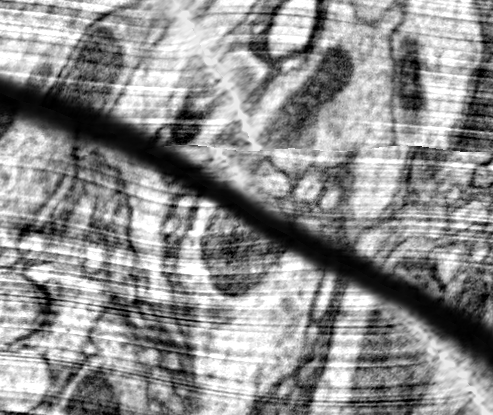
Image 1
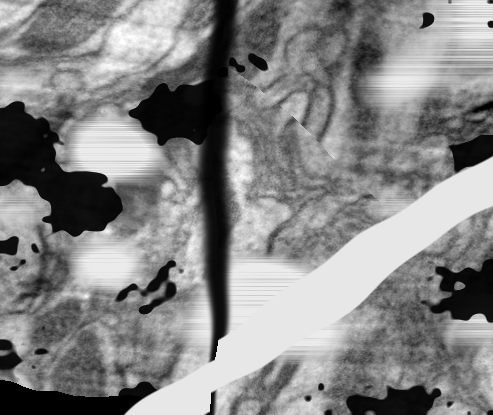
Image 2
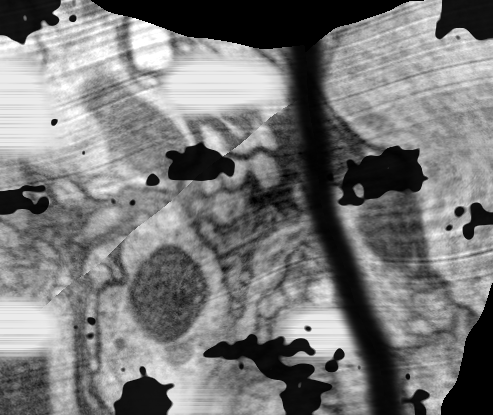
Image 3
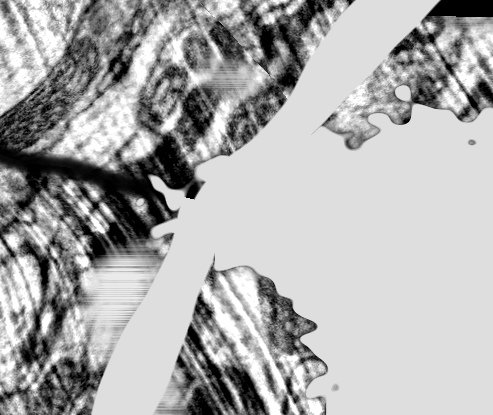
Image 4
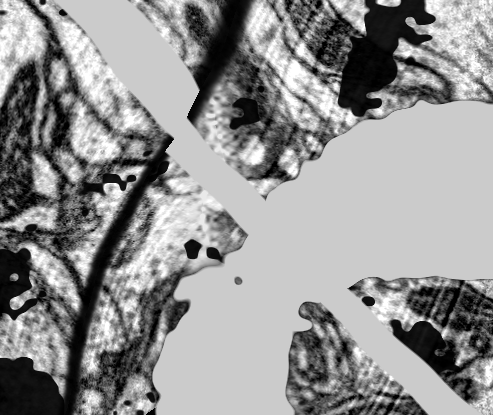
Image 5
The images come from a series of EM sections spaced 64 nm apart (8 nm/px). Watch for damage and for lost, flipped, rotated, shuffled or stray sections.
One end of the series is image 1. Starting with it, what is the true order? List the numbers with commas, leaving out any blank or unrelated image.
1, 3, 2, 4, 5

